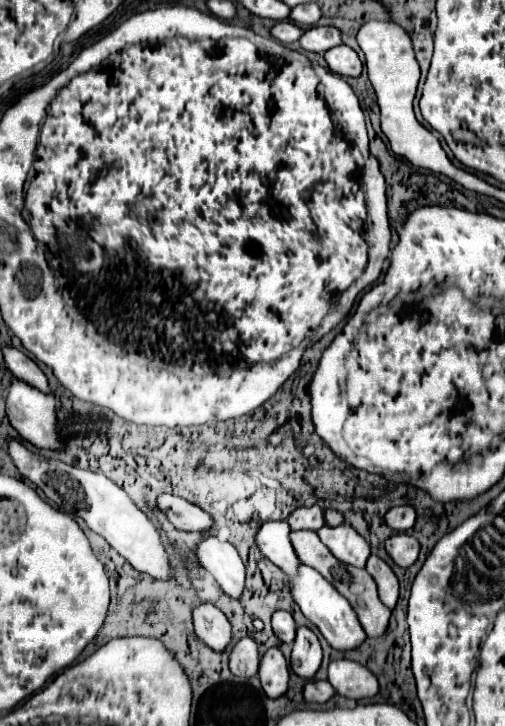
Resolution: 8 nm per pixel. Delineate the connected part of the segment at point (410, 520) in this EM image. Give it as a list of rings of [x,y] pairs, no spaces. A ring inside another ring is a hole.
[[[410,506],[392,508],[384,516],[386,526],[392,528],[394,532],[406,532],[406,530],[410,530],[414,526],[414,520],[416,520],[416,514],[414,514],[414,508],[410,508]]]

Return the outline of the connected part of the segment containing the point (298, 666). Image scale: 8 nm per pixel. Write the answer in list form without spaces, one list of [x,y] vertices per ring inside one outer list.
[[[298,626],[290,656],[292,670],[302,678],[312,678],[318,672],[320,662],[322,662],[322,648],[318,636],[310,628]]]

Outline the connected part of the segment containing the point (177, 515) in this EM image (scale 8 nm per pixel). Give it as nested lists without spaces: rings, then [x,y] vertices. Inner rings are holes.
[[[160,494],[156,500],[156,506],[160,512],[166,512],[168,520],[178,530],[192,530],[192,532],[206,532],[212,526],[212,520],[206,512],[202,512],[198,506],[172,496],[172,494]]]

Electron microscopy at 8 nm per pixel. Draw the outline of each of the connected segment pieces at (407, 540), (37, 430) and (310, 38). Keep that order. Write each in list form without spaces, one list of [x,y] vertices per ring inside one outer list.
[[[394,534],[386,540],[386,552],[388,556],[400,566],[400,568],[410,568],[416,558],[418,558],[418,550],[420,544],[416,538],[408,536],[408,534]]]
[[[12,376],[10,386],[6,392],[6,416],[10,424],[20,432],[22,438],[28,442],[40,446],[40,448],[60,448],[62,442],[56,434],[56,402],[52,394],[44,394],[38,388],[32,388],[30,384],[22,382],[20,378]]]
[[[312,26],[312,28],[304,30],[304,36],[300,36],[298,44],[302,50],[324,54],[332,46],[342,44],[340,30],[334,26]]]

